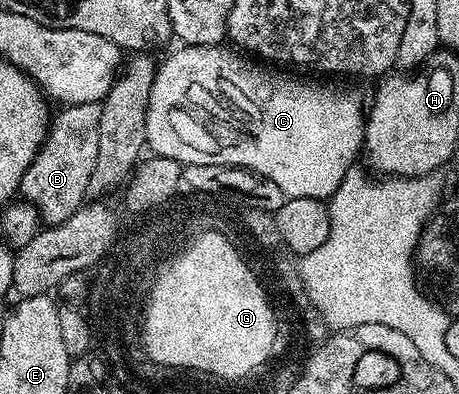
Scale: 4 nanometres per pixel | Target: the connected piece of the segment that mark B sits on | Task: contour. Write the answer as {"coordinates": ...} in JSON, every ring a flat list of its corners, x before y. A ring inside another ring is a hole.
{"coordinates":[[98,102,77,106,65,105,60,115,51,119,44,143,26,168,20,181,19,197,40,213,41,223,58,226,70,220,74,212,85,205,90,175,98,160,98,120,102,108]]}

